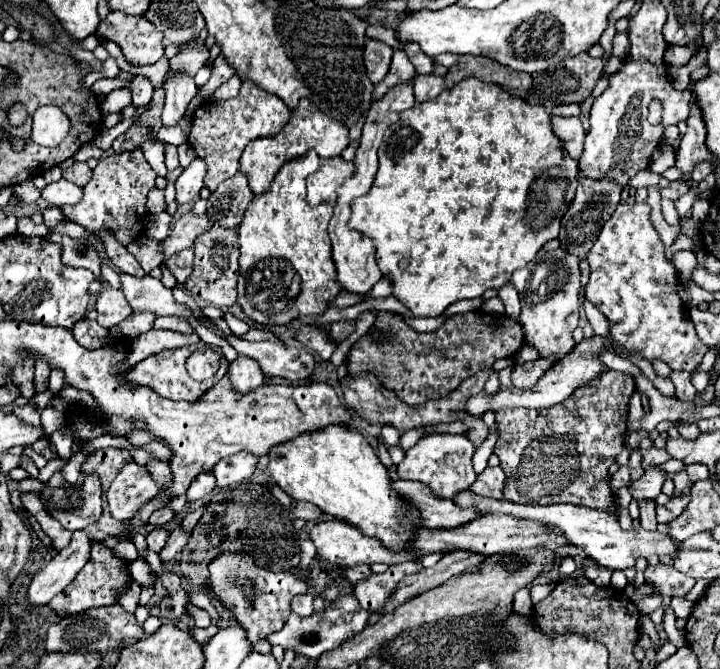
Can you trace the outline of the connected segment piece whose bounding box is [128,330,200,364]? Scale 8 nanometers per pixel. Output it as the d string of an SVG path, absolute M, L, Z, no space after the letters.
M148 330L132 340L132 356L128 358L128 364L138 364L140 360L160 352L162 348L194 346L198 342L200 342L200 336L196 332L180 334L174 330Z

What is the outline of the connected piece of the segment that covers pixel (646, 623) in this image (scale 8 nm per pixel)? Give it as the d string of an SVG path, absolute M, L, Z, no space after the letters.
M641 615L639 620L639 628L642 633L645 633L650 637L654 646L660 647L662 642L659 638L655 624L650 619L649 615Z

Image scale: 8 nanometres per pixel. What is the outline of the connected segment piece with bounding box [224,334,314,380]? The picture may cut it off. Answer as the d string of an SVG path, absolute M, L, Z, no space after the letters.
M236 334L224 336L242 356L256 360L266 376L284 376L288 380L308 378L314 370L314 356L304 346L282 346L274 342L250 342Z

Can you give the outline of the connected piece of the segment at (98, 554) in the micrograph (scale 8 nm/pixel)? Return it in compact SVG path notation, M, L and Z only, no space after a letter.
M94 540L92 550L90 550L90 560L82 568L82 572L74 578L72 584L68 584L68 588L64 588L64 592L60 592L60 596L52 598L48 606L58 616L70 616L70 614L84 612L84 610L90 610L90 608L112 606L112 604L118 604L120 596L124 596L130 582L132 582L132 576L130 576L128 562L114 556L114 552L110 548L106 548L102 542Z

